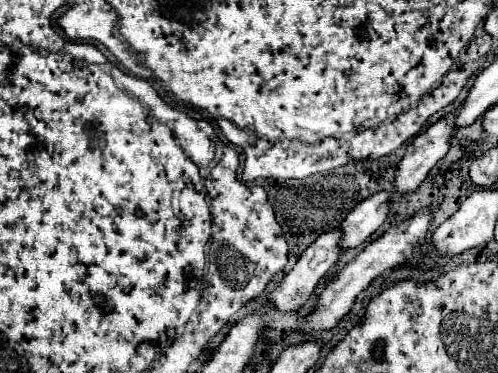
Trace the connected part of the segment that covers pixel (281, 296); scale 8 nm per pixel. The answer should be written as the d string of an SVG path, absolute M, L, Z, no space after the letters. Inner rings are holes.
M333 228L329 232L323 232L311 246L307 246L307 250L299 256L297 264L293 266L293 270L271 292L271 300L277 304L279 310L283 310L283 312L297 310L297 308L301 308L309 300L309 296L315 292L319 280L337 264L339 254L343 252L341 246L339 246L339 240L341 240L341 228Z

